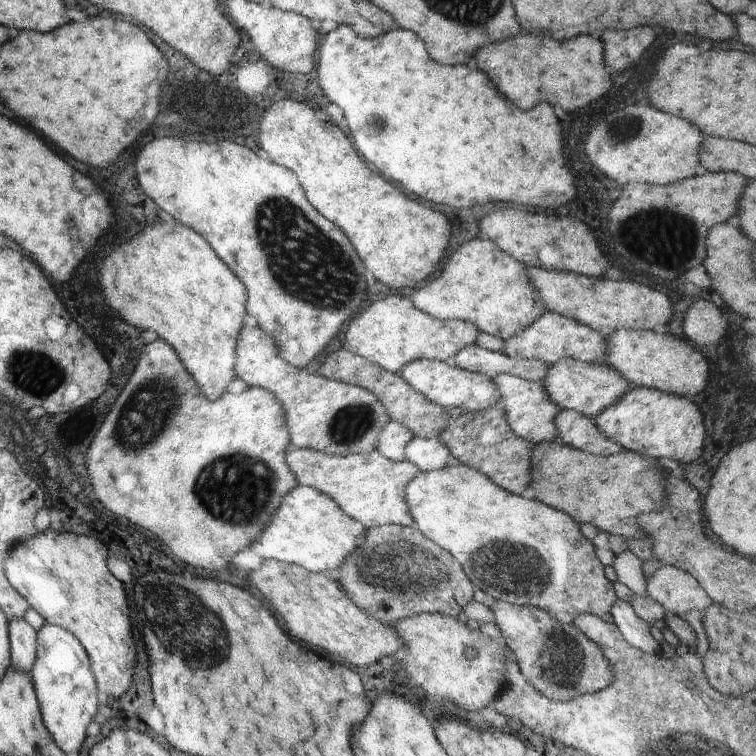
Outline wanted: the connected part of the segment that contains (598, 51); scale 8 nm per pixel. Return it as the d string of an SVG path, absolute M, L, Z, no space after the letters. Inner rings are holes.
M516 34L512 38L482 46L474 52L474 60L474 64L494 80L500 92L522 110L528 110L538 102L548 102L574 112L590 102L596 102L612 86L602 62L602 44L592 36L554 40L548 36L540 38L532 34ZM535 46L540 48L538 52L532 52Z

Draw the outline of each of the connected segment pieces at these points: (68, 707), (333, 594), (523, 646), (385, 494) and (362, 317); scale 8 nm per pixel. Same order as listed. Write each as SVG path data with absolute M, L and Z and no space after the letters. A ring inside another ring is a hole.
M44 624L37 632L36 648L31 678L44 726L64 754L74 754L82 748L86 726L96 716L98 708L90 660L76 636L58 626Z
M264 560L260 570L250 572L248 578L258 588L258 592L264 594L266 602L274 608L278 618L284 622L286 630L296 640L302 640L314 648L322 648L328 654L334 654L348 664L362 667L372 666L384 656L394 656L404 646L404 640L402 640L402 636L398 636L395 627L378 622L376 618L366 614L362 608L358 608L348 596L344 598L344 588L340 586L340 582L336 582L336 577L328 578L324 573L308 572L304 567L296 564Z
M504 601L487 602L496 624L500 628L501 639L508 646L526 682L556 701L569 701L584 693L595 693L606 688L613 679L613 668L604 658L598 644L594 644L575 625L562 624L552 620L548 612L532 605L515 605Z
M290 446L288 464L298 478L298 485L316 488L330 496L344 514L364 524L366 529L387 524L410 527L412 516L404 500L406 484L420 474L420 468L408 461L394 461L382 456L378 449L362 454L332 456L318 450Z
M386 296L362 308L348 322L344 348L397 374L414 360L450 361L462 348L476 345L479 333L472 322L434 318L420 308L416 310L404 296Z

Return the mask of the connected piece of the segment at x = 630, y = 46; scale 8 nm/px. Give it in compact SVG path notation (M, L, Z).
M638 26L634 30L602 30L600 38L604 44L606 66L624 70L654 42L654 32L650 26Z

